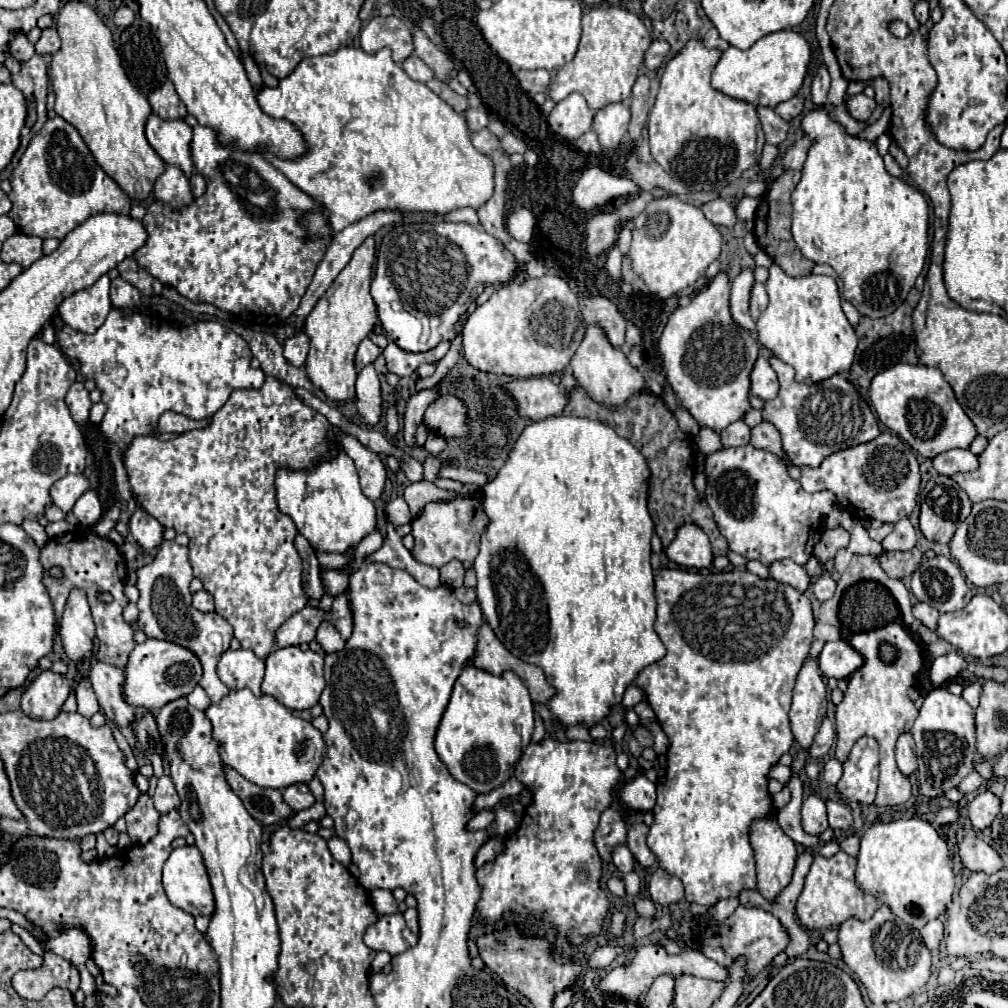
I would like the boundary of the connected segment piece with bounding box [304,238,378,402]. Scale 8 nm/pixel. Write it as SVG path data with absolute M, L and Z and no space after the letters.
M366 238L366 242L356 248L352 260L346 268L336 276L326 294L316 302L314 310L306 318L304 332L310 336L310 352L306 358L308 378L324 390L324 394L332 400L348 400L354 398L354 354L358 344L370 336L372 326L376 324L376 306L370 296L370 278L374 264L374 238Z

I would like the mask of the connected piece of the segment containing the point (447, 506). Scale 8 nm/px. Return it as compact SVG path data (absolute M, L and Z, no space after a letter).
M456 498L452 502L438 502L428 504L424 512L412 520L412 536L414 536L414 550L412 556L428 566L444 566L450 560L460 560L464 568L474 564L480 546L480 534L484 532L488 518L482 510L482 498Z

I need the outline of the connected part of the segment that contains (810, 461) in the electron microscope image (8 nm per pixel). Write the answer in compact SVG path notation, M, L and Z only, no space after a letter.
M770 350L770 366L778 372L780 392L774 400L768 400L762 408L762 418L774 424L782 436L784 460L790 466L810 466L818 468L822 460L838 450L858 446L862 442L870 442L880 434L878 422L866 402L860 398L856 386L844 376L836 374L818 384L800 384L794 380L792 366L784 364Z

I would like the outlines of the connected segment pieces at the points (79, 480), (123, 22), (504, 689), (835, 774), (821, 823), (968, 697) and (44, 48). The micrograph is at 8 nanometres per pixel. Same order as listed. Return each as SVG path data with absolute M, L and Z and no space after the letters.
M70 474L70 476L64 476L60 478L56 484L52 484L50 488L50 496L52 496L52 502L64 512L68 514L72 510L72 506L76 504L76 500L90 488L88 480L84 474Z
M120 6L116 10L116 14L114 14L114 24L118 28L128 28L132 24L132 20L134 20L134 12L130 8L126 8L126 6Z
M468 664L458 676L436 734L436 752L450 774L480 794L502 786L516 768L534 732L534 708L528 688L514 672L494 676Z
M828 758L828 762L824 764L824 770L822 770L822 776L828 784L838 784L838 780L842 776L842 764L836 758Z
M808 796L802 804L802 828L808 834L822 834L828 830L826 820L826 802L819 796Z
M974 680L974 682L970 682L970 684L966 684L966 686L964 686L962 698L964 698L972 708L976 708L976 706L978 706L980 690L982 690L982 682L980 682L980 680Z
M44 28L40 40L36 42L36 52L38 54L54 54L60 48L60 38L56 28Z

